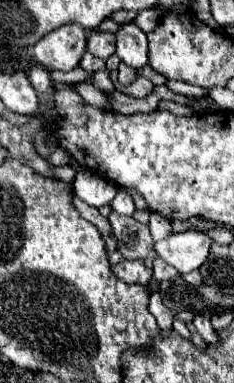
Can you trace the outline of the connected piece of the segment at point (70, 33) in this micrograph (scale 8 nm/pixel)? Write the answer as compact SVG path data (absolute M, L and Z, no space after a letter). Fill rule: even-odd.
M67 24L43 36L39 44L35 44L33 48L33 58L49 72L53 70L69 72L79 64L85 46L87 46L85 30L79 24Z

